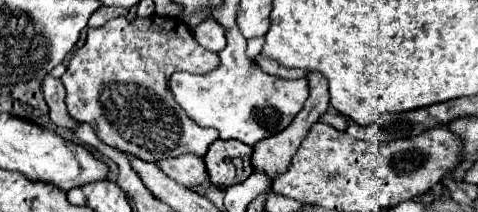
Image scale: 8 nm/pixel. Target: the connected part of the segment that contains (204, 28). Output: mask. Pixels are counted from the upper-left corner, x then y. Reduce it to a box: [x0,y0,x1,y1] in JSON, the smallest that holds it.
[194,20,226,52]

